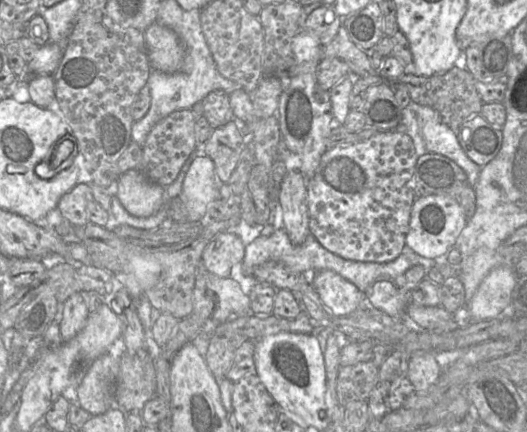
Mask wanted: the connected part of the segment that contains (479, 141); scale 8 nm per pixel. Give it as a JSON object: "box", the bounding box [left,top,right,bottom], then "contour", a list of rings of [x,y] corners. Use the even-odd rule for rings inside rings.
{"box":[456,114,502,167],"contour":[[[480,114],[464,121],[456,130],[460,146],[480,167],[489,163],[502,145],[502,127],[494,126]]]}

